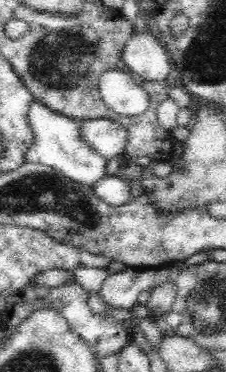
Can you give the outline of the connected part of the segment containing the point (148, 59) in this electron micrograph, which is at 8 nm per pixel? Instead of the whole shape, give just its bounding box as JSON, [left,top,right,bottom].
[123,30,171,86]

